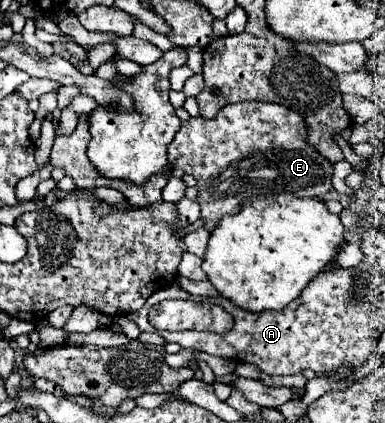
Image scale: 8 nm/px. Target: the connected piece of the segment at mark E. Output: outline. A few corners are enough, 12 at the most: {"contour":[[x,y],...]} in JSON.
{"contour":[[270,102],[182,122],[168,160],[208,230],[254,196],[322,198],[332,162]]}

